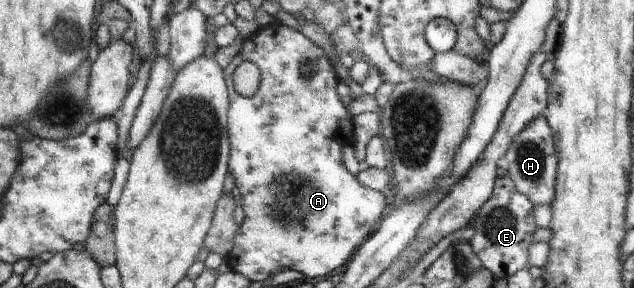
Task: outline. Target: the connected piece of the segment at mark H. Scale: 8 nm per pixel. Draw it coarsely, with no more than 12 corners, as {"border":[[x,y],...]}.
{"border":[[545,117],[508,145],[502,165],[535,206],[555,196],[556,149]]}

